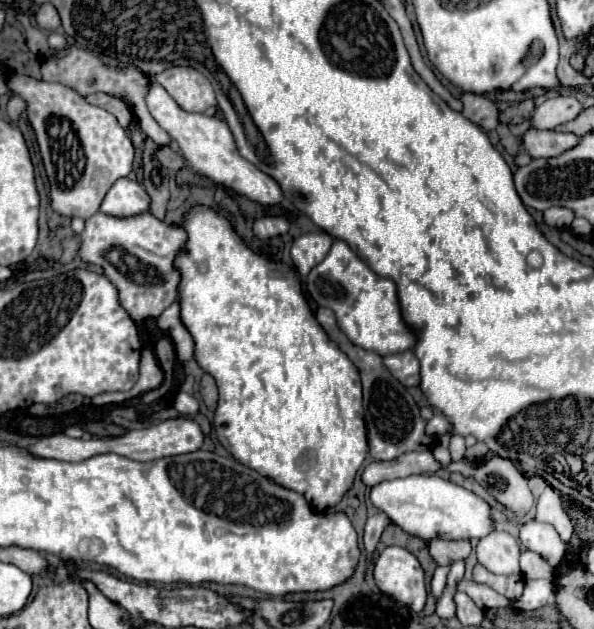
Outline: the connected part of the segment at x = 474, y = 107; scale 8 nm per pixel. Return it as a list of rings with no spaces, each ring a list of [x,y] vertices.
[[[465,93],[463,95],[463,115],[479,125],[483,131],[491,131],[497,127],[499,123],[499,111],[495,107],[493,101],[485,99],[485,97],[479,97],[479,95],[471,95],[471,93]]]

